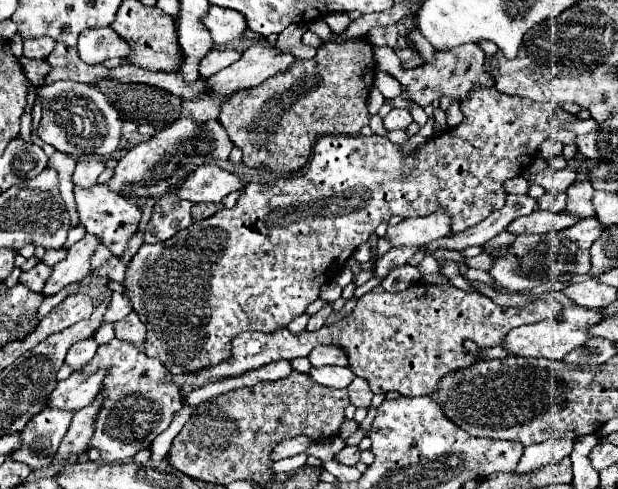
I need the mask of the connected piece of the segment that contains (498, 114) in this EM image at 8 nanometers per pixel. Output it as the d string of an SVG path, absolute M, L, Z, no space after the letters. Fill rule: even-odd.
M475 88L471 92L471 96L461 102L461 110L465 114L463 124L459 124L457 128L449 128L445 132L441 132L437 138L433 138L431 142L427 142L425 146L421 146L421 150L413 156L405 156L397 144L389 142L383 136L341 136L341 134L329 134L317 140L315 144L315 152L313 152L313 160L311 166L307 168L305 174L297 176L297 178L279 178L271 184L257 184L251 182L249 186L243 188L241 198L237 200L235 208L231 210L221 210L217 214L213 214L211 218L193 222L189 228L177 232L173 238L165 240L165 242L157 242L157 244L143 244L139 248L139 252L129 260L127 272L125 272L125 280L121 282L125 286L125 296L131 302L131 308L139 314L141 322L147 326L147 340L145 340L145 354L159 358L171 374L189 374L189 372L199 372L205 368L213 368L225 360L231 358L231 340L233 336L247 332L247 330L255 330L255 332L265 332L271 334L275 330L287 328L287 324L295 318L301 316L305 312L305 308L319 298L319 290L323 284L329 284L343 268L345 262L351 258L351 254L355 252L355 248L363 242L369 240L369 236L375 232L375 228L381 222L389 222L391 216L401 216L401 218L413 218L413 216L429 216L437 210L447 210L447 214L451 216L451 232L463 232L471 226L475 226L477 222L485 220L493 210L499 210L501 206L505 206L505 198L507 192L503 190L503 182L509 178L519 176L537 156L539 146L553 134L553 130L557 128L559 122L575 122L577 118L559 110L557 104L551 102L535 102L529 98L521 98L521 96L507 96L497 92L495 88Z

